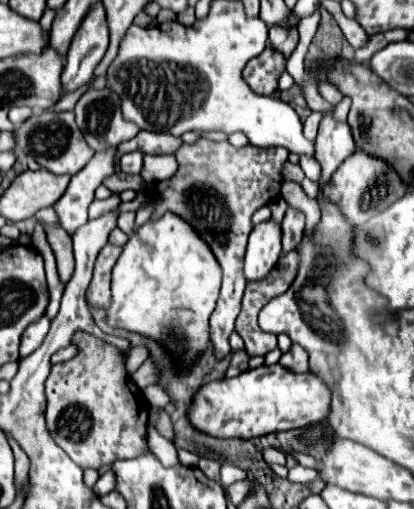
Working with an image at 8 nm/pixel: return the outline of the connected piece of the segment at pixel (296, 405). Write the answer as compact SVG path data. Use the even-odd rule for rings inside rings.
M276 363L244 371L234 379L220 379L200 387L188 409L188 419L198 431L212 437L248 439L322 423L330 413L330 399L332 391L318 375L312 371L294 373Z

